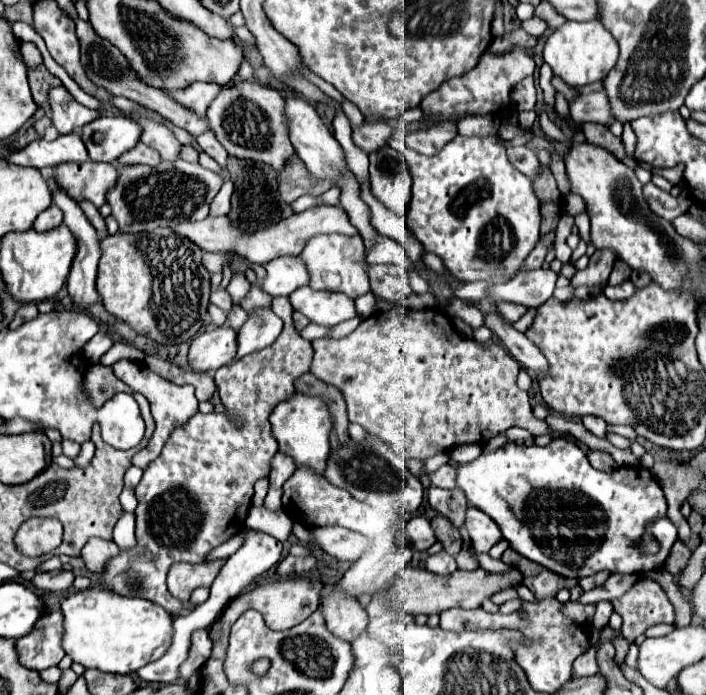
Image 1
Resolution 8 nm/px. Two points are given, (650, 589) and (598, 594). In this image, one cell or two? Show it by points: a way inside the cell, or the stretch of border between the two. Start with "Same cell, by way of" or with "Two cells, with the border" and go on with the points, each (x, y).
Two cells, with the border (611, 602), (613, 599), (619, 599), (625, 595), (637, 582), (637, 579), (640, 579), (641, 574)

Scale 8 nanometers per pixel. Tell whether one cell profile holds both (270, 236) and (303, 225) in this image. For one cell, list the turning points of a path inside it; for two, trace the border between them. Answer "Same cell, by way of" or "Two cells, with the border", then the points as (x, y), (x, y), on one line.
Same cell, by way of (285, 222)

